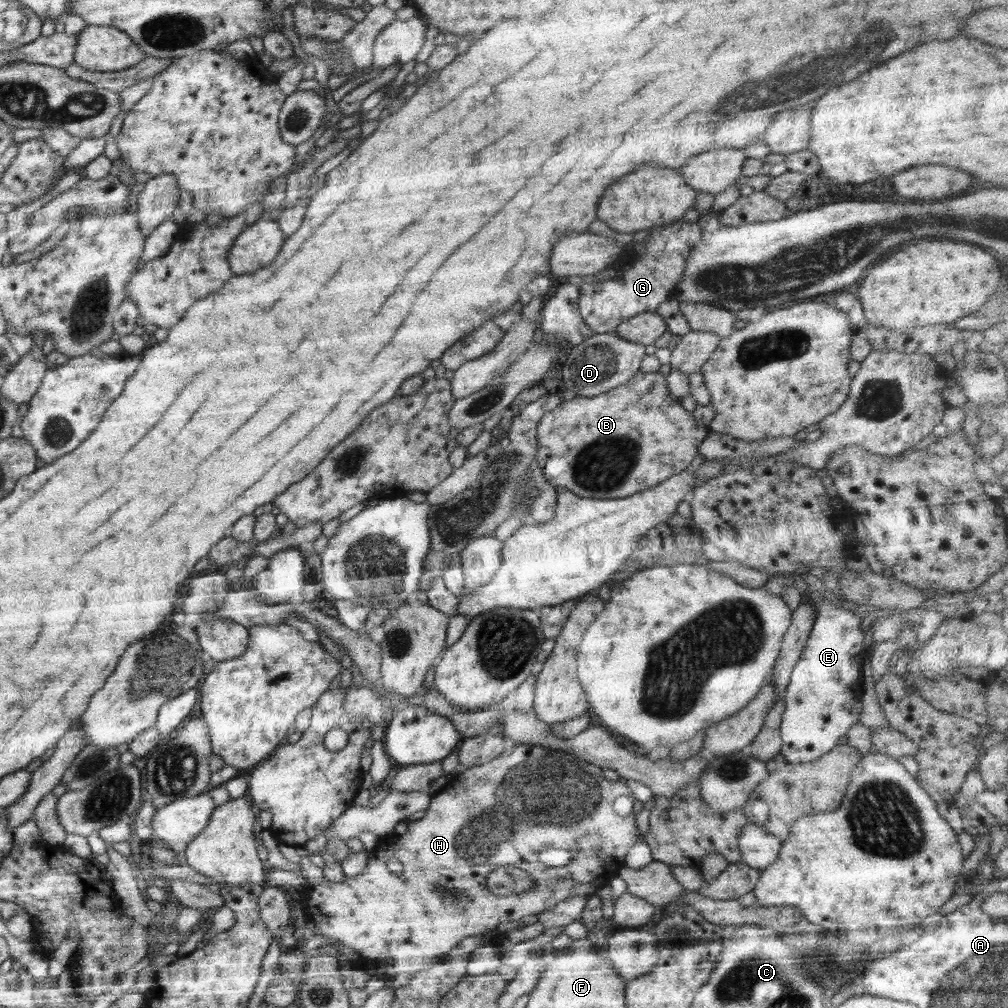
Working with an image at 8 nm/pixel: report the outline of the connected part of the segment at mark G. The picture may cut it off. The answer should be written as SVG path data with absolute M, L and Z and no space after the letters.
M685 220L676 221L670 226L657 226L649 229L648 238L643 240L644 252L636 256L636 262L628 267L621 277L614 279L612 276L600 280L597 283L582 283L579 286L580 318L586 324L587 330L596 334L616 332L616 327L621 322L636 316L642 312L654 312L659 304L668 300L670 292L677 288L677 282L684 272L687 258L697 242L700 242L703 228L696 223L688 223Z

